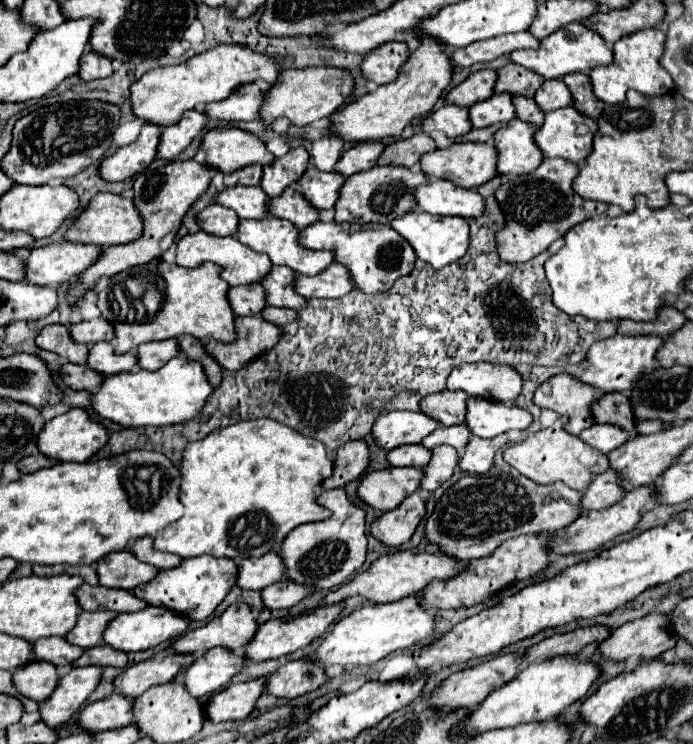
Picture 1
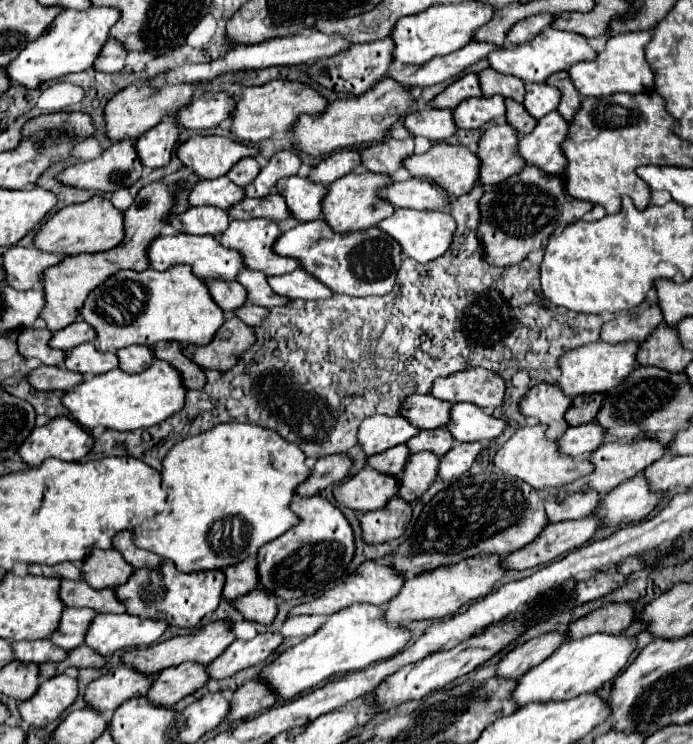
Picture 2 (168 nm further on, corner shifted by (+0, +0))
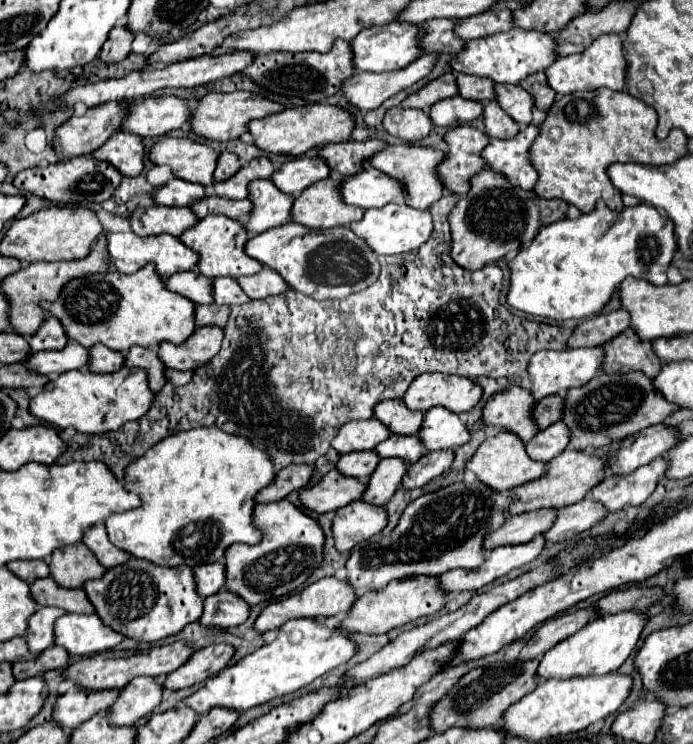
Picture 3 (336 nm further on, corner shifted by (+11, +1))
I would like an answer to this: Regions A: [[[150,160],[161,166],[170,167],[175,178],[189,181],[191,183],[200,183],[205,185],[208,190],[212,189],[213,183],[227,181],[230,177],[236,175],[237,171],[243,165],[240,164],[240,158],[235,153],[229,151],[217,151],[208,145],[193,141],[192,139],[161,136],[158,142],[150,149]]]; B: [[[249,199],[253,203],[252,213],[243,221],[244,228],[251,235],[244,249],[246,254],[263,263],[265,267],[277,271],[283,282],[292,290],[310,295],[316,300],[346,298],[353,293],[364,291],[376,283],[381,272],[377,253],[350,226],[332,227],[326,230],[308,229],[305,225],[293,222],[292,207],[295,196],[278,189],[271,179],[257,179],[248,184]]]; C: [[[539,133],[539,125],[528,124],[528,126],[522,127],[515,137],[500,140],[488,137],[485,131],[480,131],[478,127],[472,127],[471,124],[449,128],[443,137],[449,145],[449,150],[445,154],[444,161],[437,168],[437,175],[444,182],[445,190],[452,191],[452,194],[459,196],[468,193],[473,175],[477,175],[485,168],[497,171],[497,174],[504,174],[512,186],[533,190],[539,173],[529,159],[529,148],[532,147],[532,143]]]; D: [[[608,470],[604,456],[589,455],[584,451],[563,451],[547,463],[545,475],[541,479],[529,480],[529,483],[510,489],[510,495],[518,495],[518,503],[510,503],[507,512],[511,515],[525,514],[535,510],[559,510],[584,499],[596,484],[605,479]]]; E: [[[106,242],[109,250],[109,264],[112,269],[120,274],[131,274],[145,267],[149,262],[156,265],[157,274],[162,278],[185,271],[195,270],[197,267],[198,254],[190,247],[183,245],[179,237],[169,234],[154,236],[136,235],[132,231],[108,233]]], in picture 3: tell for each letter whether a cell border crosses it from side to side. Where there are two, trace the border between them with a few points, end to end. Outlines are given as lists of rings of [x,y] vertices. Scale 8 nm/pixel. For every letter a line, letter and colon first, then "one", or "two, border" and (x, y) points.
A: two, border (220, 152), (213, 170), (213, 182)
B: two, border (292, 222), (268, 228), (251, 236)
C: two, border (491, 138), (482, 149), (482, 156), (487, 167)
D: one
E: one

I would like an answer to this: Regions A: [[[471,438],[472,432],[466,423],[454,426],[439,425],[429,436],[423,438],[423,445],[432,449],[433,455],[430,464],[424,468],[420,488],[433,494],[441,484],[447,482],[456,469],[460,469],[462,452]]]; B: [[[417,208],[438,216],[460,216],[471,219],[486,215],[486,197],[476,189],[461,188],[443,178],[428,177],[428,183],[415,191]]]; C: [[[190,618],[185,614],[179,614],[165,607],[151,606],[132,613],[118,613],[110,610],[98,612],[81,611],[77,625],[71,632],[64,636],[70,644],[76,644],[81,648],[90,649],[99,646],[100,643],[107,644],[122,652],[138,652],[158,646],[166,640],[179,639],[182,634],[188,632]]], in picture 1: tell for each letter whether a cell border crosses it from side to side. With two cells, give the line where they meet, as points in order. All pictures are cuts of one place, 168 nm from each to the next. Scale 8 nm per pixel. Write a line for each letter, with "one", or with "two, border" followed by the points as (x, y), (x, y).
A: two, border (432, 449), (441, 444), (448, 444), (461, 452)
B: one
C: two, border (118, 613), (103, 632), (104, 642)

